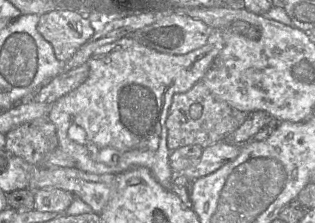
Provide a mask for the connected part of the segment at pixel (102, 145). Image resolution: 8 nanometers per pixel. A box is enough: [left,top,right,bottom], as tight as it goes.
[47,29,224,189]

